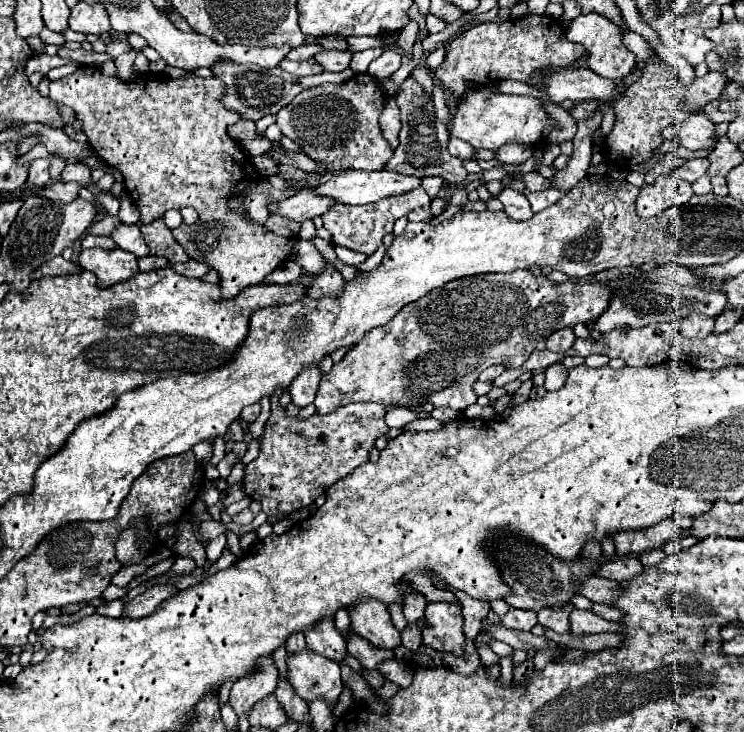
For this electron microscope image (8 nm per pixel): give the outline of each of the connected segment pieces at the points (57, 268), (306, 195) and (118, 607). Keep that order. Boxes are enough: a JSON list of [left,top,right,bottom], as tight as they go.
[[32,256,80,278],[276,188,334,222],[96,600,126,618]]

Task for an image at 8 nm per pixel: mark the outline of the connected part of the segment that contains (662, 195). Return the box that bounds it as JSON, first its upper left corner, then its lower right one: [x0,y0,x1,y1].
[636,176,694,218]

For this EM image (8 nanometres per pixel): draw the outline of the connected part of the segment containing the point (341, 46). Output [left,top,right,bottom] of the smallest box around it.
[318,36,348,50]

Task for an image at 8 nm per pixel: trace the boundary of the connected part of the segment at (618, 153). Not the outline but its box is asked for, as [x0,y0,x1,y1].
[606,60,728,166]

